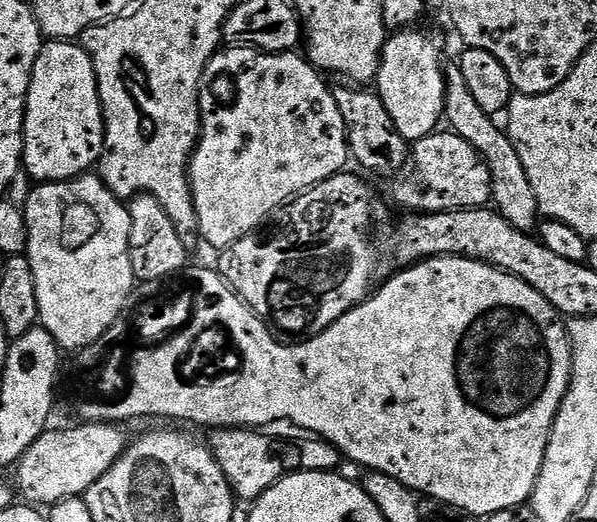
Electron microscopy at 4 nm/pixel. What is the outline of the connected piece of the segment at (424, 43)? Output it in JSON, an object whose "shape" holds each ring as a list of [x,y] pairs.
{"shape":[[[405,28],[399,32],[393,33],[391,37],[384,43],[384,51],[380,54],[380,70],[376,73],[376,80],[374,83],[375,89],[380,95],[382,104],[386,104],[386,112],[390,112],[390,120],[394,120],[394,128],[397,134],[400,134],[405,140],[415,140],[418,138],[425,138],[427,134],[433,133],[437,129],[436,125],[441,125],[444,117],[444,71],[446,69],[445,63],[440,63],[440,50],[427,38],[424,34],[419,34],[419,29]]]}

